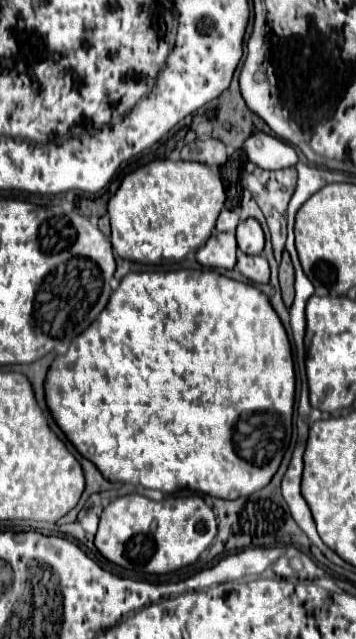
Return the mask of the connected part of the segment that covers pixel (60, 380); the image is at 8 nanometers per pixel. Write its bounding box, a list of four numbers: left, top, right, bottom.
[44,269,296,499]

